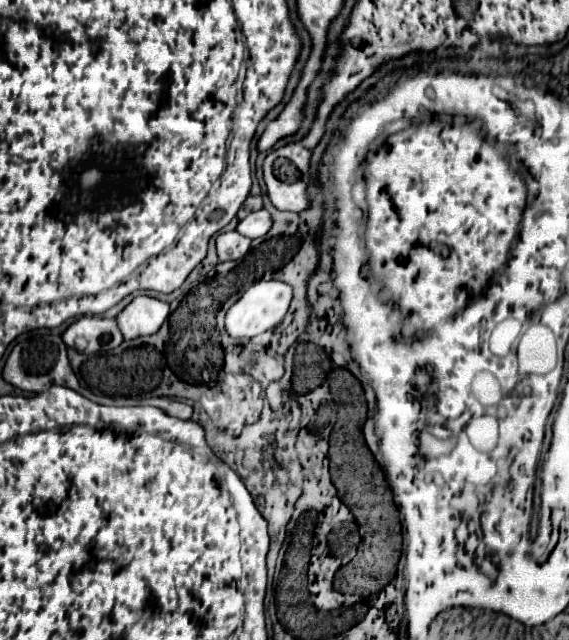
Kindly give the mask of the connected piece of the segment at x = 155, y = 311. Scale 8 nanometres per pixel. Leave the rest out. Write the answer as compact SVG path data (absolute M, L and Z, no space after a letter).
M139 295L117 315L117 325L125 339L135 339L141 335L157 333L167 315L169 303Z

